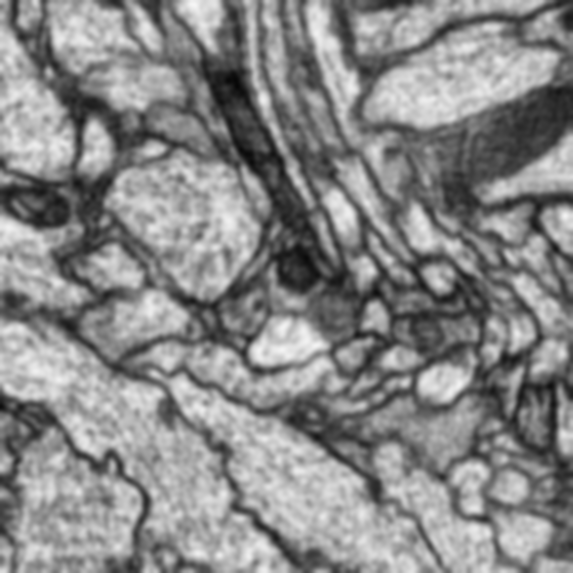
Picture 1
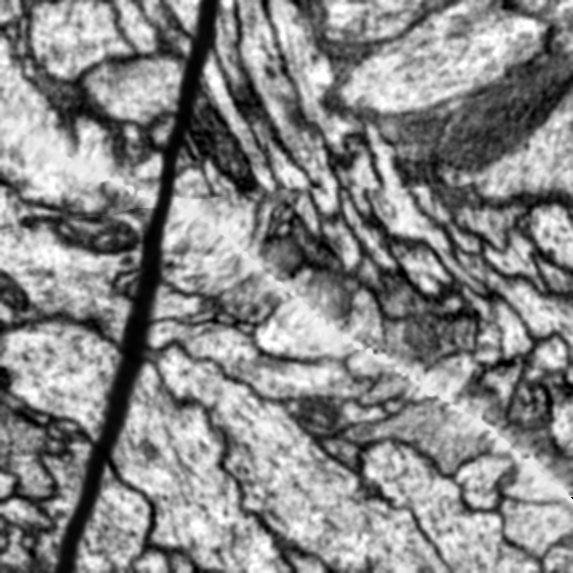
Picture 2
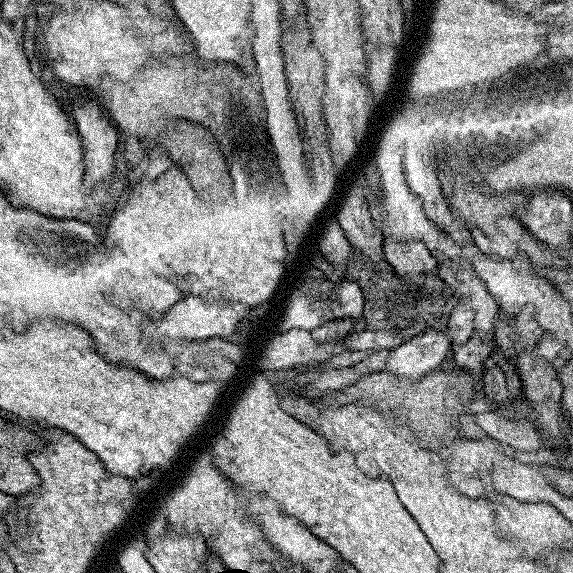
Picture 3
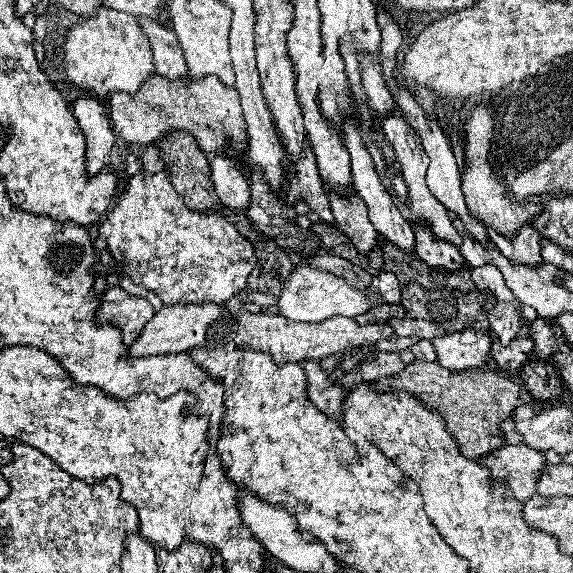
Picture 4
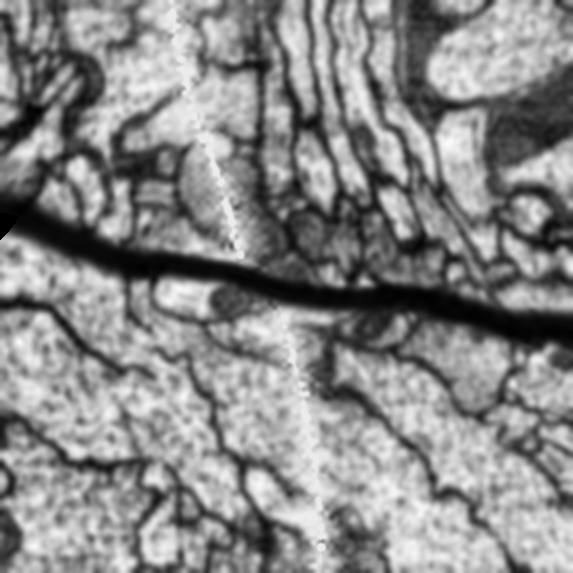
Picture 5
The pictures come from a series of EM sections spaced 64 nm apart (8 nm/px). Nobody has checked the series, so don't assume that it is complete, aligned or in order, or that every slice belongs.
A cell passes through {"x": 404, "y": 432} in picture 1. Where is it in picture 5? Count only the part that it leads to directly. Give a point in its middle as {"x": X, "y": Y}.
{"x": 473, "y": 360}

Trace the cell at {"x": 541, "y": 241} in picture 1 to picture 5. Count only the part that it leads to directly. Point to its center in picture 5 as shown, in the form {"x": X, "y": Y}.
{"x": 484, "y": 240}

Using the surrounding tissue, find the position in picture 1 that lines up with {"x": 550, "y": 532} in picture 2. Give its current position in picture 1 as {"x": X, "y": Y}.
{"x": 542, "y": 544}

